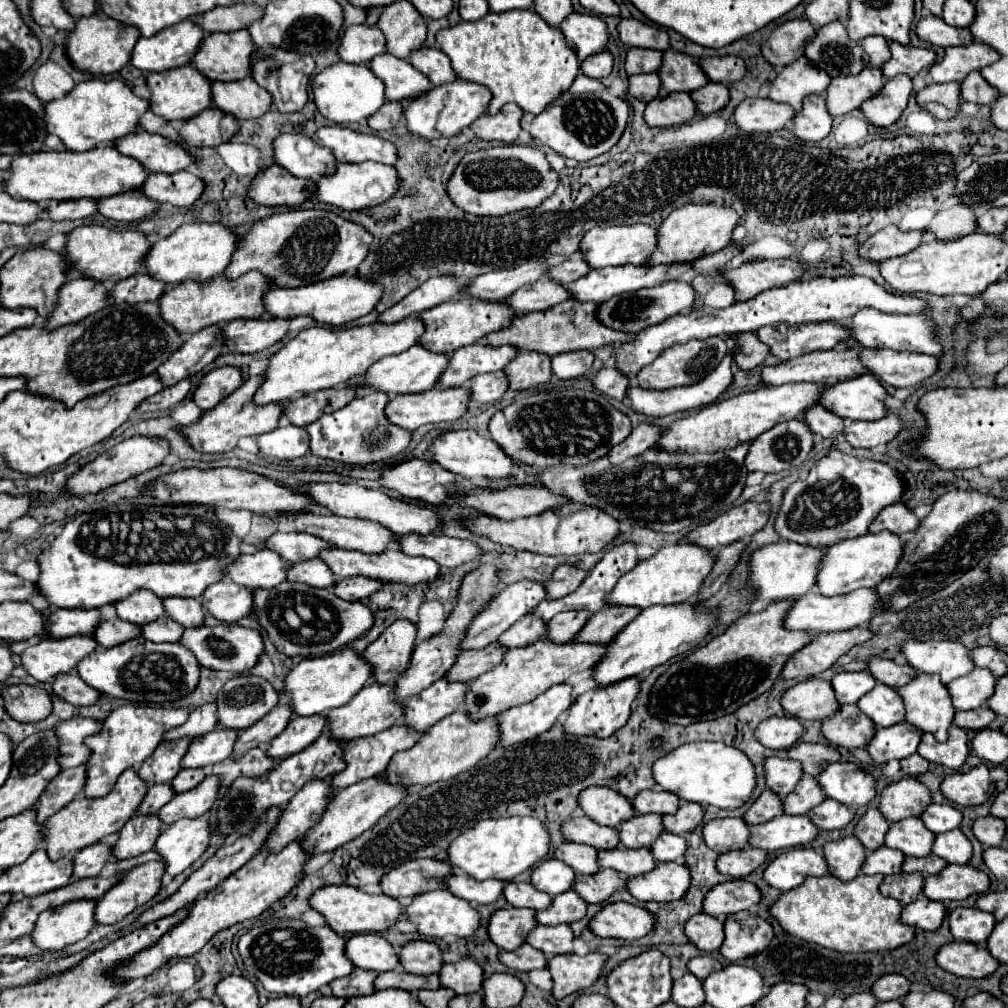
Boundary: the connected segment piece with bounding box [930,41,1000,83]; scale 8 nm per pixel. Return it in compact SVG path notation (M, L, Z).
M978 41L964 47L946 47L942 61L936 61L930 67L930 77L934 83L960 83L970 71L978 71L998 59L1000 55L992 47Z

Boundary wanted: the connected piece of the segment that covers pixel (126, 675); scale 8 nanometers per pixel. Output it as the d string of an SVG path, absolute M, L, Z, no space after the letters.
M138 637L106 651L96 649L76 665L76 673L104 695L160 705L192 693L200 677L200 665L180 643L152 643Z

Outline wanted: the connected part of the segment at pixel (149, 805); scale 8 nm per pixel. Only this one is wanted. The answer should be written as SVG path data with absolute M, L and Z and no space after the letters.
M154 785L148 789L146 799L142 801L142 805L138 807L138 813L142 815L150 815L150 813L158 813L172 797L174 797L174 789L170 785Z

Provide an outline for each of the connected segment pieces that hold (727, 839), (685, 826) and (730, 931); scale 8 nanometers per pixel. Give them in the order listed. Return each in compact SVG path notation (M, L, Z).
M712 819L704 825L702 833L706 845L720 855L734 849L744 849L750 835L748 825L742 819Z
M682 801L674 815L662 817L664 831L678 833L678 835L692 831L700 821L702 821L702 807L698 803L688 803L688 801Z
M750 911L728 915L724 921L724 935L720 953L728 961L746 959L764 951L774 937L772 925Z

